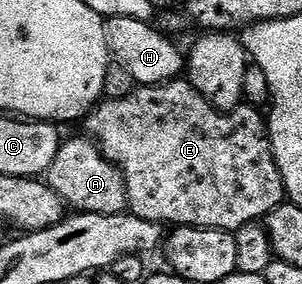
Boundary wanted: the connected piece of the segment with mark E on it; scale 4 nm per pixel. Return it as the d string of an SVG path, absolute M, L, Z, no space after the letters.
M187 79L168 81L165 85L145 85L136 88L135 92L125 98L104 100L102 104L91 110L85 118L86 136L94 141L109 160L119 166L127 188L127 207L133 217L140 217L164 227L186 227L189 229L220 229L226 233L234 233L236 229L246 225L262 222L279 205L284 204L285 190L281 171L275 162L271 134L267 132L268 118L263 117L247 103L239 105L231 112L216 112Z

